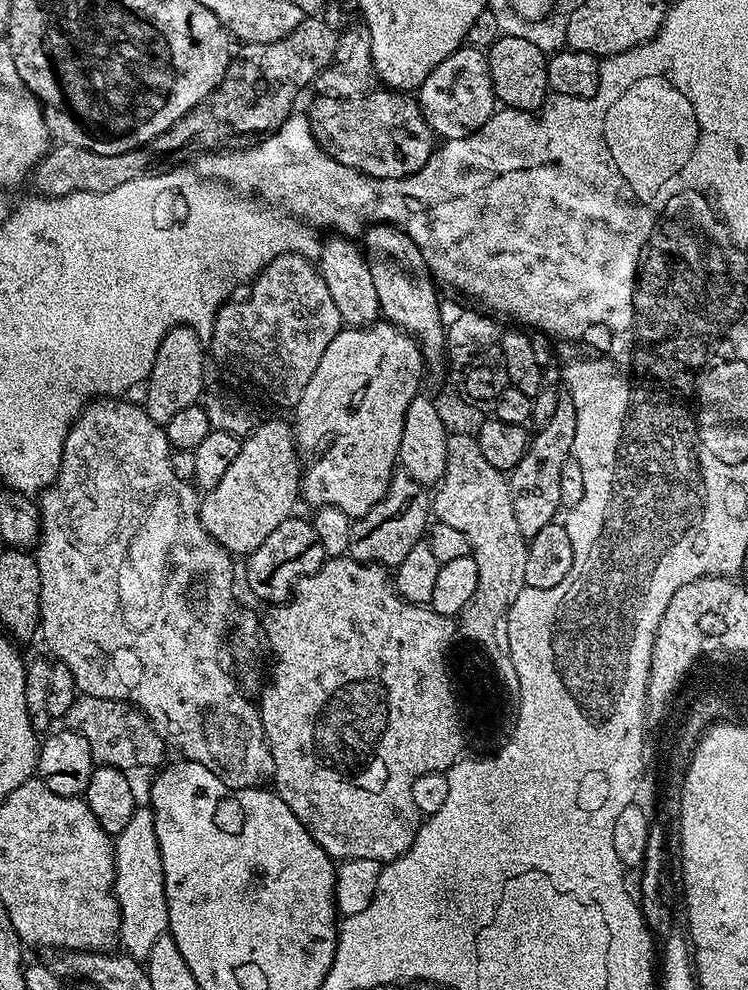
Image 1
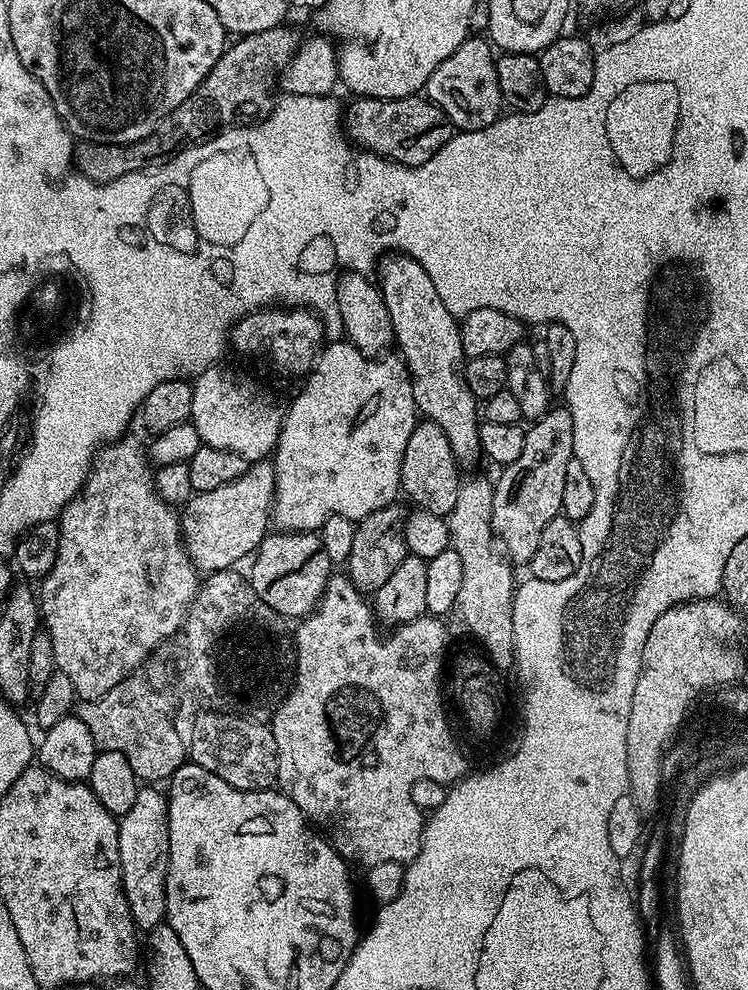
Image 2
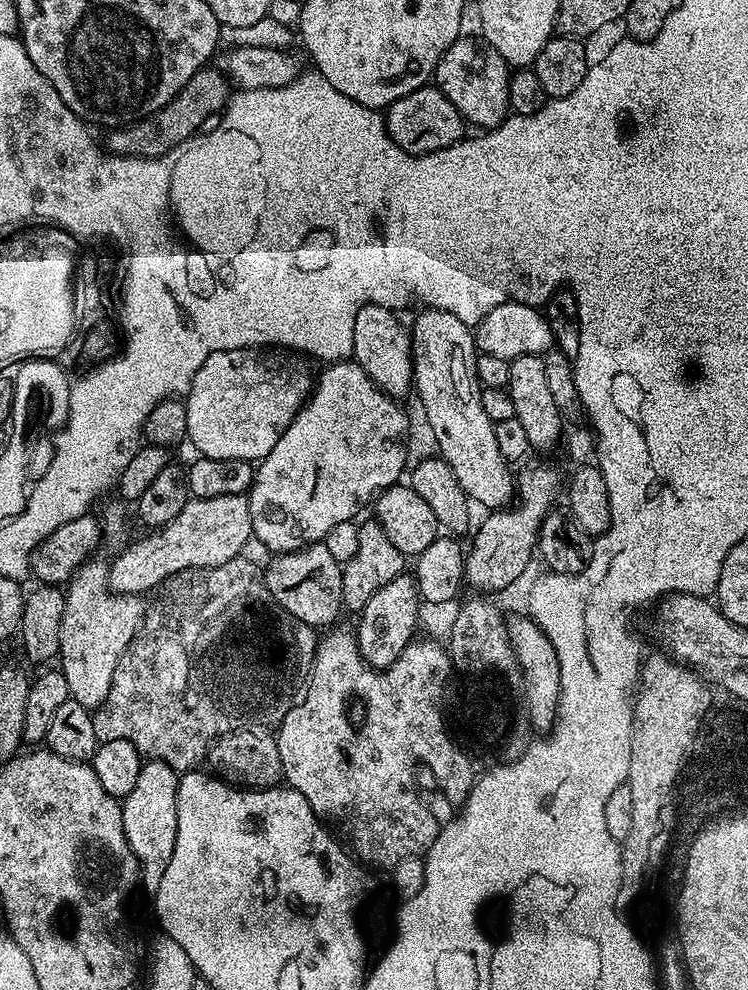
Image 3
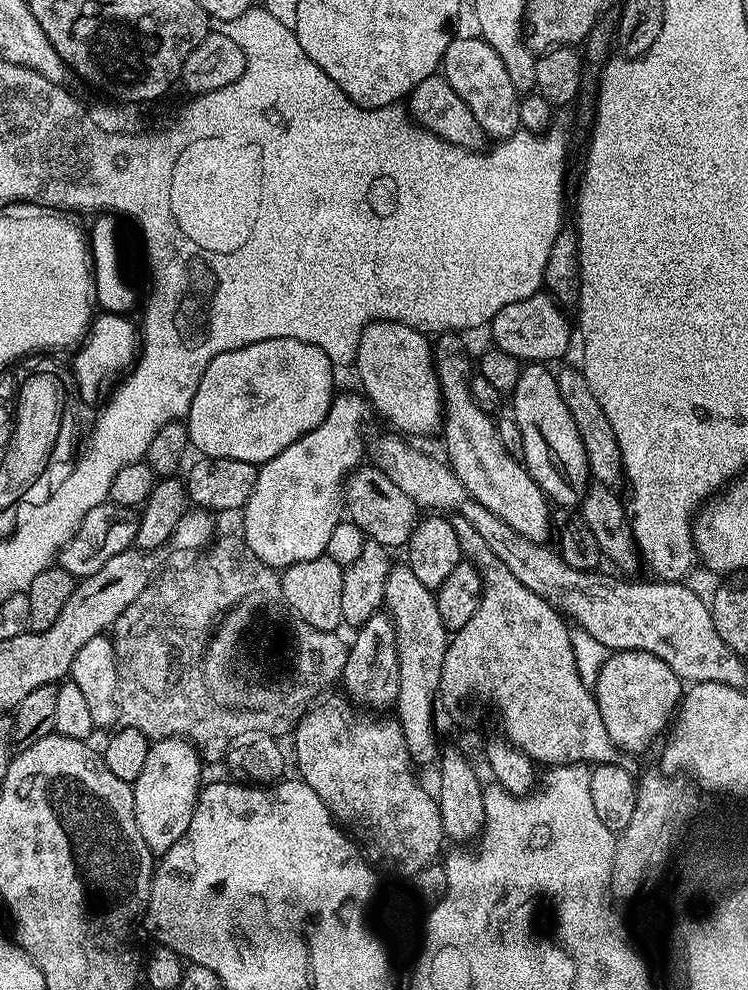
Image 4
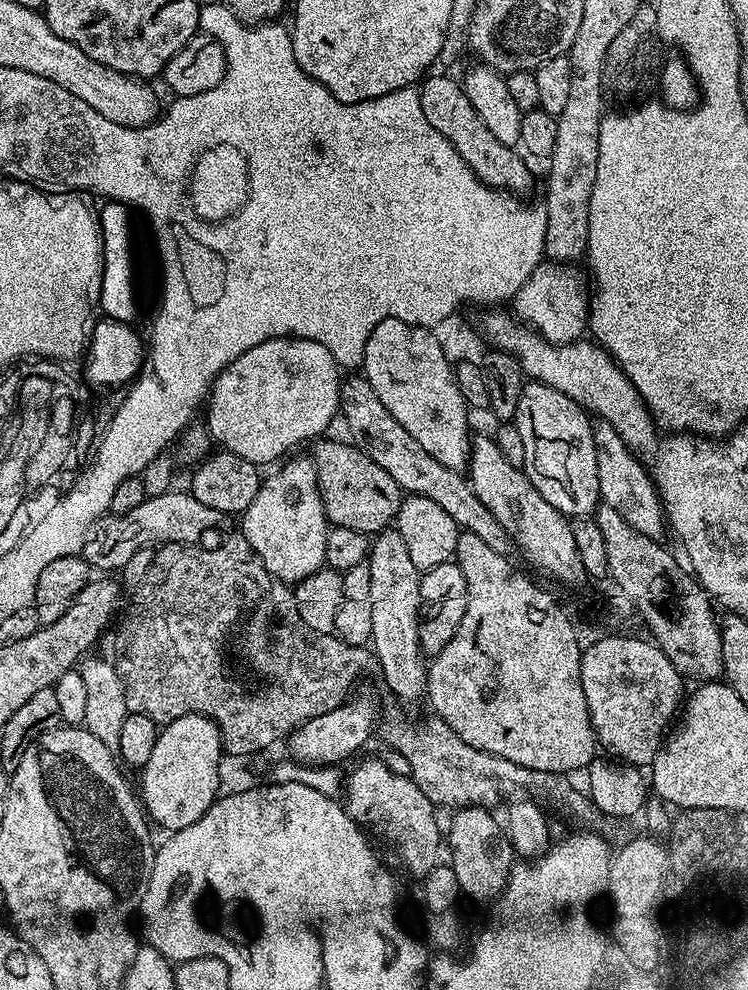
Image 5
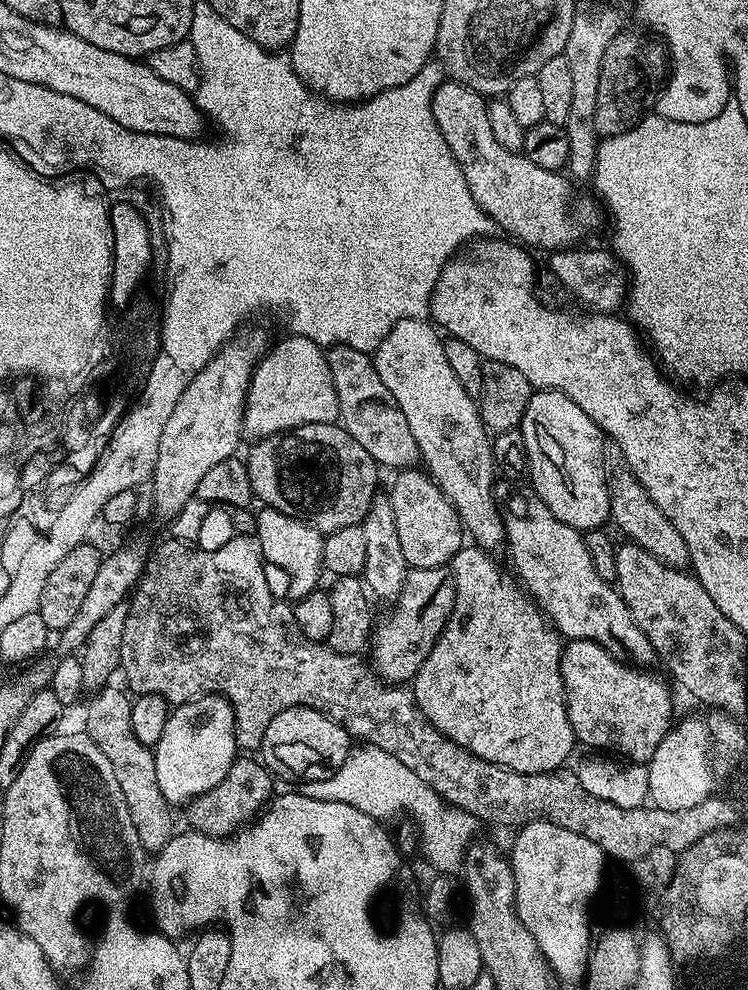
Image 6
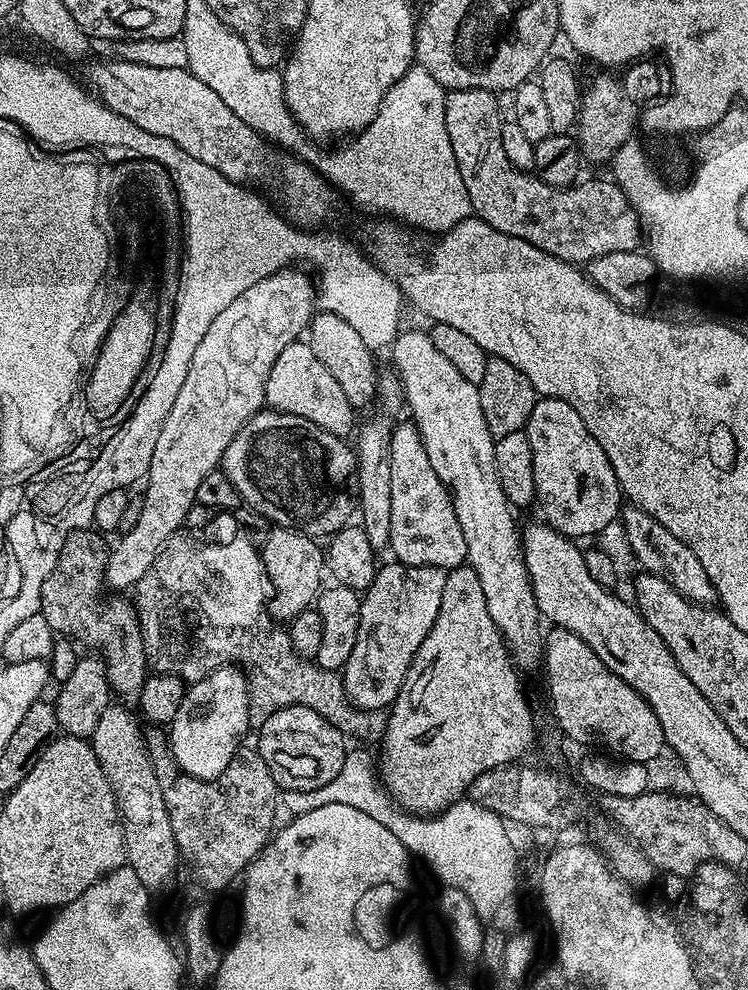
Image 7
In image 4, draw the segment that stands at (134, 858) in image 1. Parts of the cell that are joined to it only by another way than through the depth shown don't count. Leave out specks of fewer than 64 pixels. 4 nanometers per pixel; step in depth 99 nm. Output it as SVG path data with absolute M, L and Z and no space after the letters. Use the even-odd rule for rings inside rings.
M168 736L165 740L153 740L148 745L146 762L142 765L142 774L138 774L132 785L134 794L134 818L138 818L138 830L142 838L146 838L146 846L152 848L153 853L163 854L182 834L186 834L186 826L190 826L190 818L194 818L196 799L200 797L202 779L200 780L200 764L202 757L189 741L179 736Z

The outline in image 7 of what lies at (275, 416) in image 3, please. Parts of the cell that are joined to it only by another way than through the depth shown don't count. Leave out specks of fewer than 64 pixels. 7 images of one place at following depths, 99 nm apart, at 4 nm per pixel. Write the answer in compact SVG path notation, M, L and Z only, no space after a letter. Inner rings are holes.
M306 342L286 346L286 350L278 354L278 362L270 366L270 378L266 378L264 403L273 412L301 416L335 436L348 438L348 435L353 435L352 403L346 398L346 394L342 394L342 386L338 386L330 370L326 370L326 366L322 366L322 362L314 358L314 350L310 350Z

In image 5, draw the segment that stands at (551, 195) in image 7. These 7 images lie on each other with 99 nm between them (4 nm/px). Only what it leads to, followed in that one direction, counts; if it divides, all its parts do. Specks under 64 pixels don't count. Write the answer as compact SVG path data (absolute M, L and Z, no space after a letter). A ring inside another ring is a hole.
M448 74L440 75L444 76L429 75L418 88L426 122L430 122L430 126L434 126L434 130L438 130L438 134L442 134L454 150L458 150L462 162L470 166L472 173L483 184L513 194L526 191L532 184L532 172L524 165L525 157L513 145L498 142L498 138L490 134L490 129L482 123L482 118L478 118L474 106L470 106L470 98L466 98L459 79L451 80Z

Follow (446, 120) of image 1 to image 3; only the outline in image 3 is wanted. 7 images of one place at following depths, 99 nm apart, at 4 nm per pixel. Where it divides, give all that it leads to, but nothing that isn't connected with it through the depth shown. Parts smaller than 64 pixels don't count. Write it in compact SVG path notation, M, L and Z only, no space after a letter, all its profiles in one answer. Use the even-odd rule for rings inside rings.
M461 35L460 39L448 47L446 54L442 54L434 73L434 84L435 87L442 90L442 94L446 94L446 98L450 98L450 102L454 102L454 110L458 110L458 114L465 122L469 125L477 124L477 129L487 130L496 128L510 115L508 107L510 69L508 63L502 58L502 54L498 54L498 50L494 50L489 44L485 44L483 39L473 36Z

